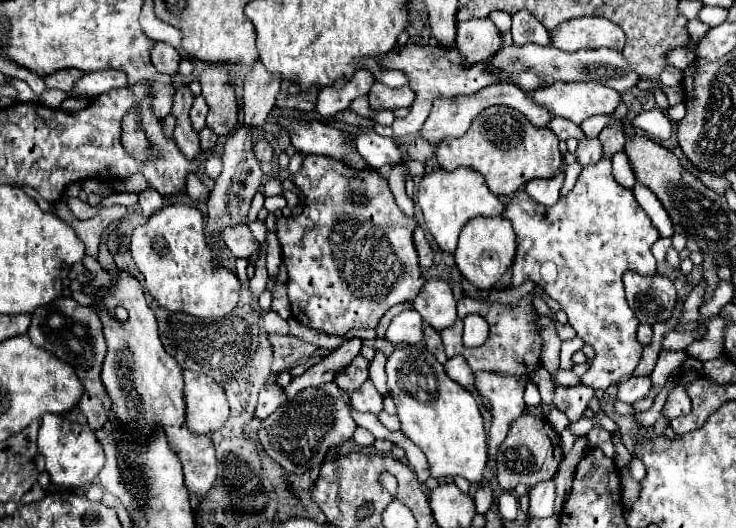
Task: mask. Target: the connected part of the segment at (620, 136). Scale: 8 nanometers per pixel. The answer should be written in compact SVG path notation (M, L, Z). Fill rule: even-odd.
M615 122L607 128L603 128L603 132L599 134L599 142L603 144L603 154L607 158L613 158L613 154L623 150L625 144L625 132L621 130L621 126Z

